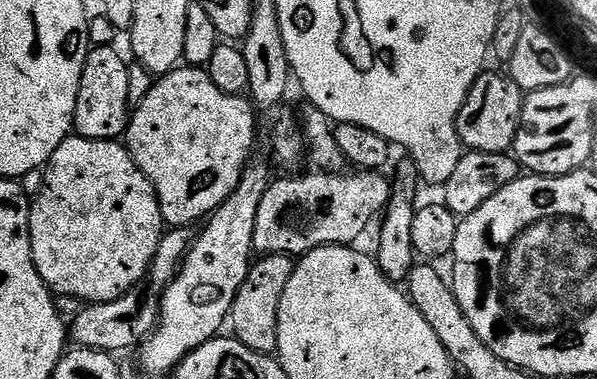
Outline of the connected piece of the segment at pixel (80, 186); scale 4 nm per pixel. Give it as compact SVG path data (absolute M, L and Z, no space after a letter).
M75 134L67 136L54 150L43 169L44 185L31 201L30 246L38 274L57 297L73 296L85 305L114 302L137 287L147 277L148 269L166 225L160 199L154 186L142 174L123 143L114 140L91 140Z

